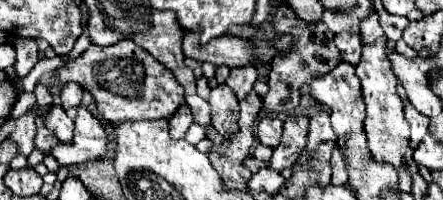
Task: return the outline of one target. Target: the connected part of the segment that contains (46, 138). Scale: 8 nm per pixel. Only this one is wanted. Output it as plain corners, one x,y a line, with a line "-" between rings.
43,116
35,118
35,128
37,128
37,134
35,134
35,148
37,150
49,150
49,146
53,146
53,142
59,142
57,138
53,138
53,132
45,128

